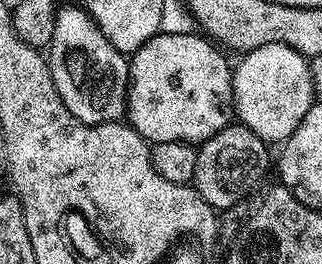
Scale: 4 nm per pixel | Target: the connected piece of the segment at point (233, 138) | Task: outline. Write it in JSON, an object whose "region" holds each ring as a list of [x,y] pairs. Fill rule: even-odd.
{"region":[[[238,121],[221,129],[213,137],[197,147],[197,167],[193,186],[197,194],[216,209],[232,209],[240,206],[242,200],[259,183],[267,171],[268,144],[256,133]]]}

